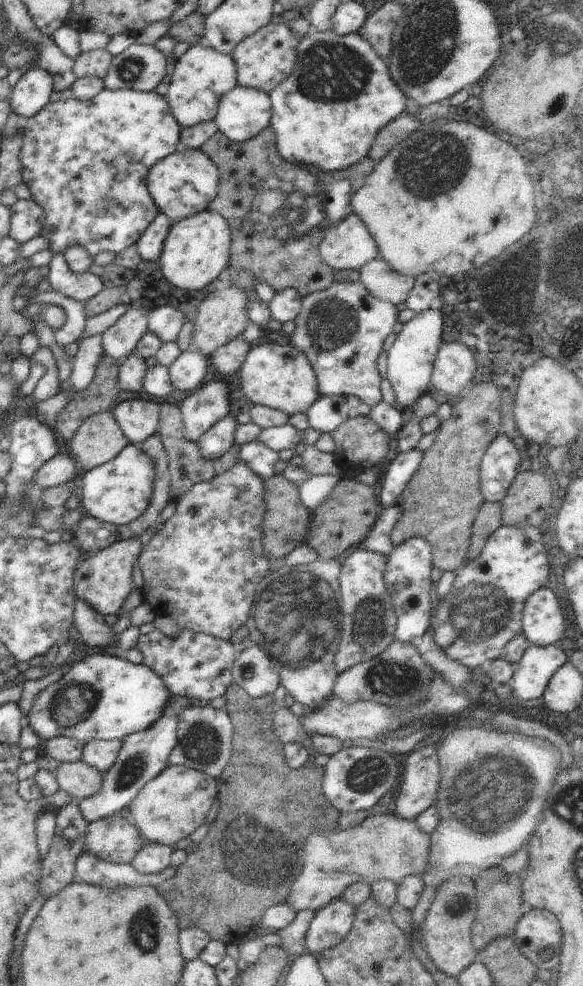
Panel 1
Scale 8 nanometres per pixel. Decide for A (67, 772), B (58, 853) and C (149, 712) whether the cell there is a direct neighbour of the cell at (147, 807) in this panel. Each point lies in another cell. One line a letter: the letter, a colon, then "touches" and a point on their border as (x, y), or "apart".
A: apart
B: apart
C: apart

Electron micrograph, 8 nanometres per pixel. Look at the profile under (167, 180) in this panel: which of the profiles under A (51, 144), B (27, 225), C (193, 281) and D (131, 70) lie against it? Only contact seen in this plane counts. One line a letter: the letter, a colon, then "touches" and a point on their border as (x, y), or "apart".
A: touches (147, 176)
B: apart
C: touches (189, 216)
D: apart

